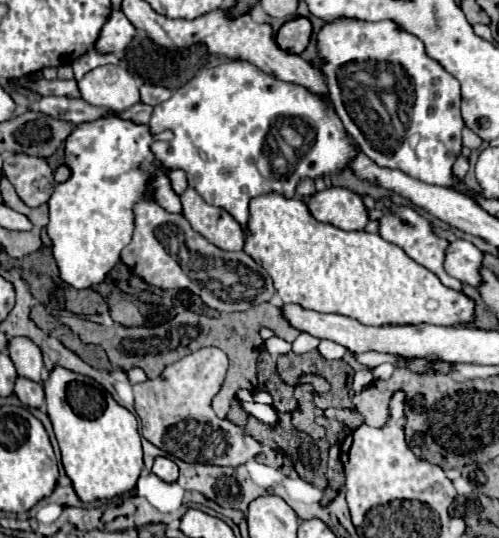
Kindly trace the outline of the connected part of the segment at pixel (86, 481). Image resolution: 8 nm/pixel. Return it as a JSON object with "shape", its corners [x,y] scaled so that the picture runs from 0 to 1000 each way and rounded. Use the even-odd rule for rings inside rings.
{"shape":[[[110,680],[86,706],[94,770],[122,833],[122,859],[166,933],[230,926],[259,914],[287,874],[283,810],[271,773],[238,755],[186,703]]]}

